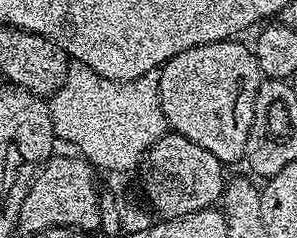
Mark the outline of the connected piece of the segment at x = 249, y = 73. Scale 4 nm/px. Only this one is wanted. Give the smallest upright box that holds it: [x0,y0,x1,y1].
[157,41,264,161]

